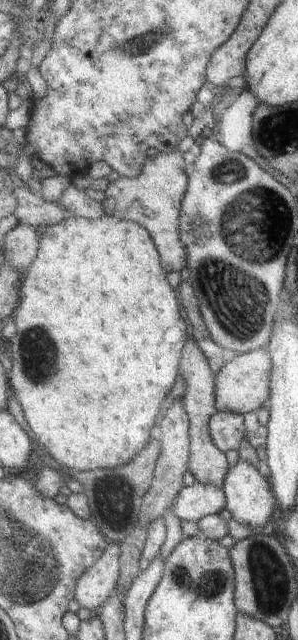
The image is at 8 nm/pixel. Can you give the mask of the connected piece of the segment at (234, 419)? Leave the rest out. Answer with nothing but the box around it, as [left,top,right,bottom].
[210,411,247,453]

